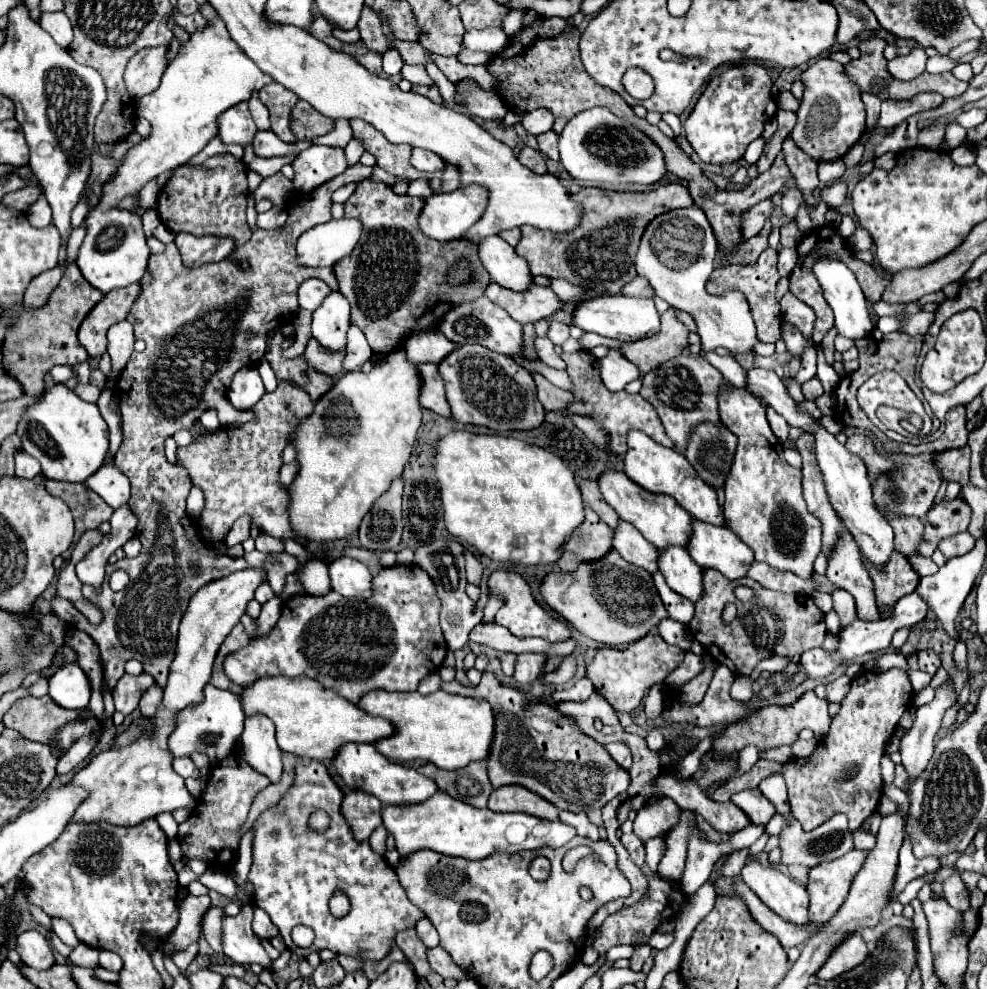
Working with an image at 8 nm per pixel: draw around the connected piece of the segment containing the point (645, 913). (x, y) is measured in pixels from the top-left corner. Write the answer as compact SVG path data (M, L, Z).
M631 832L631 834L623 834L623 836L621 836L621 842L623 842L623 846L627 848L627 852L631 854L631 860L633 860L633 862L643 870L643 874L647 876L647 880L649 880L649 896L647 896L645 900L629 906L629 908L623 908L623 910L619 910L619 912L611 914L611 916L603 922L603 926L599 928L599 930L601 930L601 936L593 942L593 946L595 946L595 950L597 950L599 954L605 954L611 946L617 946L617 944L633 944L633 946L639 946L639 948L635 950L635 956L631 958L631 970L633 970L633 972L641 972L645 960L651 956L651 948L647 946L647 938L651 936L653 930L657 930L657 926L659 926L661 922L671 920L671 918L677 916L677 912L679 912L679 908L681 908L681 904L683 904L683 900L685 900L685 894L681 892L679 882L673 884L673 882L669 882L669 880L663 880L657 872L651 872L651 870L649 870L649 866L645 864L645 848L643 848L643 842L641 842L633 832Z

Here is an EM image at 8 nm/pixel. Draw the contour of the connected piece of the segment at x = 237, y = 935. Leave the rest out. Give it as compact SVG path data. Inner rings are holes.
M247 904L237 918L223 918L223 952L235 964L259 964L273 972L273 962L267 956L261 940L251 930L253 908Z

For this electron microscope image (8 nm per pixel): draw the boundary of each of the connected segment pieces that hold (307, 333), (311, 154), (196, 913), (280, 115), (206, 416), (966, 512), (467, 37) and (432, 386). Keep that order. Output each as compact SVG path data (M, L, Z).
M299 308L295 312L293 326L295 326L295 344L291 348L283 350L283 354L287 358L297 358L297 356L301 356L305 352L305 344L311 338L311 314L307 310Z
M311 145L303 150L293 162L295 180L293 186L299 192L313 192L319 184L339 176L347 168L345 154L341 148L329 148L323 145Z
M187 896L183 902L179 902L179 924L177 928L171 932L171 936L167 938L171 944L177 946L177 950L187 948L189 944L193 944L201 930L199 930L199 918L203 916L203 912L211 906L211 898L205 896Z
M271 82L269 86L265 86L261 92L259 92L259 98L261 102L269 108L269 114L271 114L271 130L287 144L291 142L297 142L295 134L291 132L291 124L289 124L289 114L293 110L293 106L297 104L297 96L283 88L281 84L277 82Z
M209 409L201 415L201 418L199 418L199 424L201 424L207 432L214 431L221 427L217 413L213 409Z
M955 498L951 502L939 500L925 516L923 516L923 544L919 544L919 556L931 556L937 550L939 540L953 536L957 532L965 532L971 520L971 508L963 498Z
M501 28L487 30L467 30L463 34L463 46L467 50L483 50L489 54L499 54L507 46L507 34Z
M419 364L417 366L423 378L423 388L421 388L421 406L433 410L439 416L451 418L451 410L445 398L445 388L443 388L443 378L439 376L437 364Z

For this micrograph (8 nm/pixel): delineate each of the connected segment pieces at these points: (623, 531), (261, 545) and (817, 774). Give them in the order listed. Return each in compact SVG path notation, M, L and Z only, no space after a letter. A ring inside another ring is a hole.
M619 522L619 526L615 528L615 538L613 538L613 548L631 564L645 568L647 572L655 574L659 572L657 566L657 558L659 558L659 550L647 542L641 532L637 528L633 528L629 522Z
M261 532L261 534L257 536L255 546L257 546L257 550L261 550L261 552L283 552L283 550L285 550L285 546L283 546L283 542L281 542L279 538L273 538L273 536L265 534L265 532Z
M899 668L887 672L863 672L851 680L851 690L841 702L841 710L833 716L829 734L819 742L815 752L805 758L795 758L791 762L769 762L759 760L747 774L745 780L729 780L715 788L713 800L727 802L735 792L757 788L769 774L781 774L789 788L789 806L793 816L801 822L803 830L809 832L829 820L833 814L847 814L849 828L855 832L867 816L877 810L879 798L883 794L883 780L879 762L885 754L889 738L895 734L897 722L903 712L911 706L913 688L909 674ZM857 768L859 774L851 780L841 780L843 772Z

